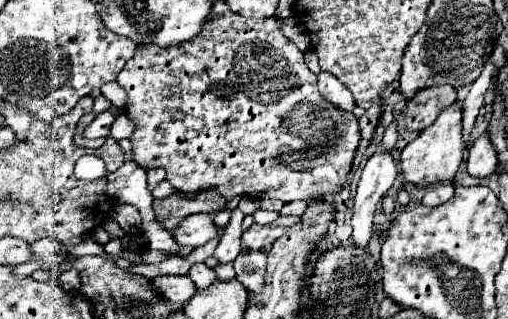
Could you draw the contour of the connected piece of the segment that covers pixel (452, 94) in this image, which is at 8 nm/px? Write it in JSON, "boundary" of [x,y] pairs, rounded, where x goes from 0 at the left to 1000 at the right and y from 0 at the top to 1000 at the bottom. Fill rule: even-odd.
{"boundary":[[[856,270],[825,282],[813,320],[801,320],[801,345],[793,357],[793,382],[805,408],[829,414],[860,376],[860,357],[900,320],[900,288],[888,270]]]}

